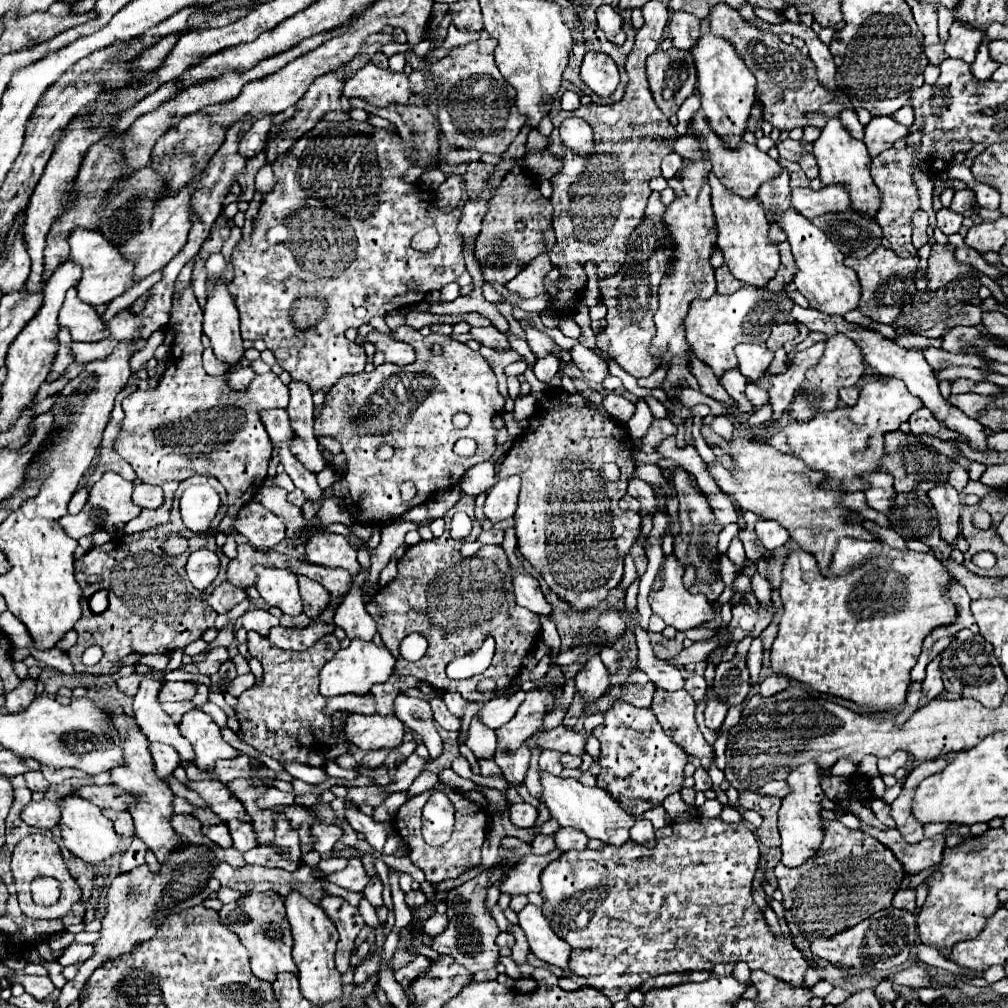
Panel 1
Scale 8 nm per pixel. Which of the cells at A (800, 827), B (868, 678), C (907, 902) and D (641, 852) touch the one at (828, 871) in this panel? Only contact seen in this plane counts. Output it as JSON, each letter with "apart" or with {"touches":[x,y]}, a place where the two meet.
{"A":{"touches":[805,861]},"B":"apart","C":{"touches":[893,897]},"D":{"touches":[795,946]}}

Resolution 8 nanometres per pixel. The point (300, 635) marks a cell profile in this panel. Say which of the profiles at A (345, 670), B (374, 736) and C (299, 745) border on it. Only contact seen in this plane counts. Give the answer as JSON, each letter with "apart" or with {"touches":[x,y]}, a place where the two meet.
{"A":"apart","B":"apart","C":{"touches":[293,649]}}

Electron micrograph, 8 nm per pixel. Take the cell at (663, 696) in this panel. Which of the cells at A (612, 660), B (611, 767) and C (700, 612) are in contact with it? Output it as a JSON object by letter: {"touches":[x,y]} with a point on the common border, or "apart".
{"A":"apart","B":{"touches":[665,732]},"C":"apart"}

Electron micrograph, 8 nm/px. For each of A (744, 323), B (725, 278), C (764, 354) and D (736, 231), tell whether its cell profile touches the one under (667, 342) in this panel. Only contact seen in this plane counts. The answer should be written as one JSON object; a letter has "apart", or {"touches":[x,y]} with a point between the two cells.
{"A":{"touches":[687,314]},"B":{"touches":[715,282]},"C":"apart","D":{"touches":[712,209]}}

